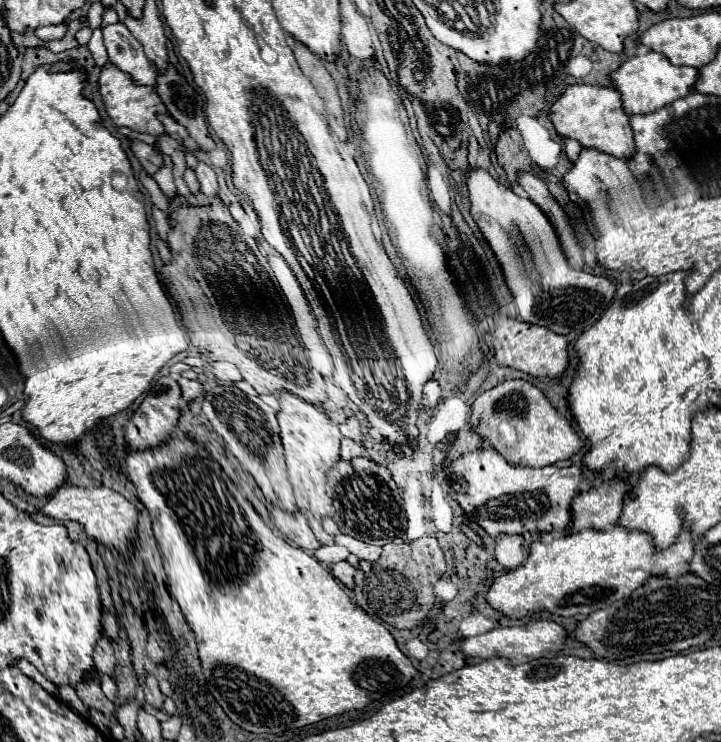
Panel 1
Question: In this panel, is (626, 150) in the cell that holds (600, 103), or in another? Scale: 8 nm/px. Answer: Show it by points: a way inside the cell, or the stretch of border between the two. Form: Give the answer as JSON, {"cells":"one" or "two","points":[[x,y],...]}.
{"cells":"one","points":[[600,119],[603,132],[620,142]]}

